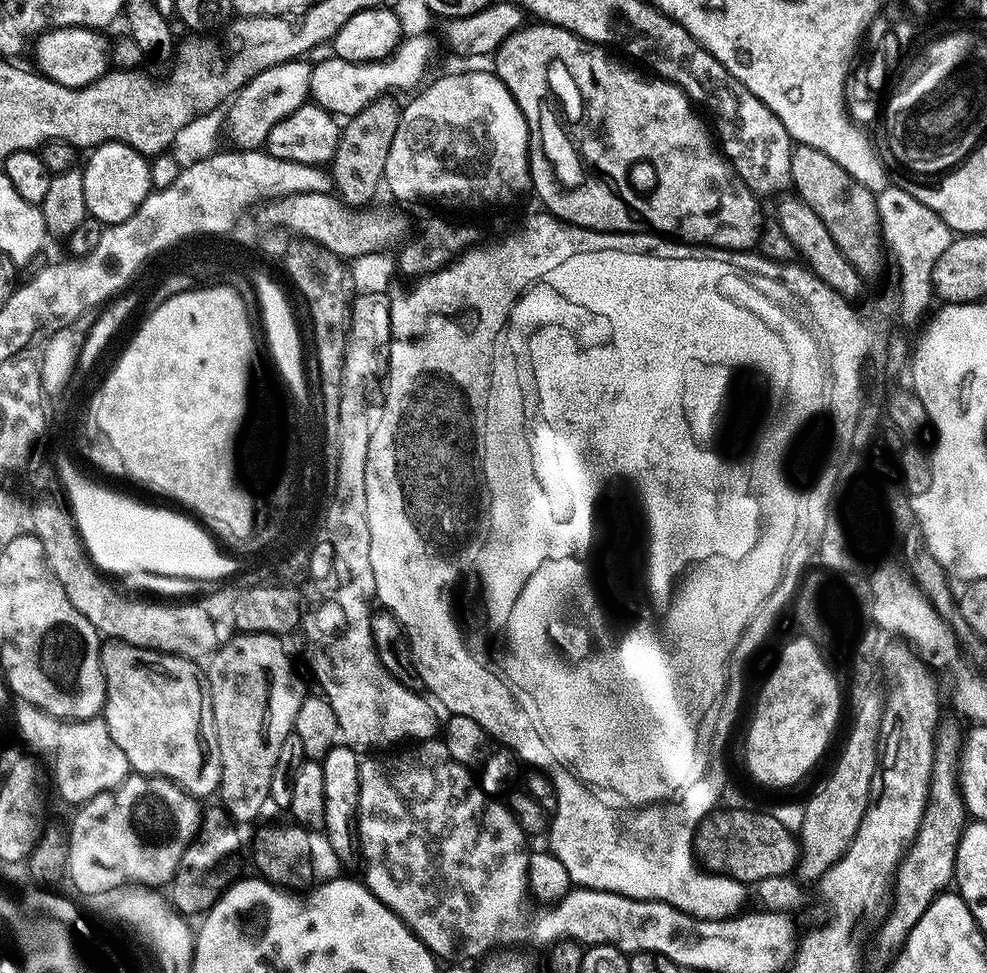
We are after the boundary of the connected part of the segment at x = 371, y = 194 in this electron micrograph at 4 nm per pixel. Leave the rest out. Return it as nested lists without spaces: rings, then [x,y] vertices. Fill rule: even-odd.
[[[388,96],[375,100],[370,106],[358,110],[358,114],[347,117],[340,129],[340,141],[330,161],[330,175],[335,195],[353,210],[368,206],[384,184],[386,158],[389,157],[402,109],[399,103],[396,105],[392,100],[395,99]]]

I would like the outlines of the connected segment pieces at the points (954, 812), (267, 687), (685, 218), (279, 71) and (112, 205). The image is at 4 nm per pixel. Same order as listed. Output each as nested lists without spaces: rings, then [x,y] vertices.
[[[944,758],[937,759],[932,765],[932,784],[928,787],[928,808],[924,812],[924,817],[920,823],[920,829],[916,835],[916,840],[908,848],[907,854],[902,858],[902,862],[896,871],[896,883],[892,886],[892,898],[888,914],[883,924],[878,930],[878,941],[888,954],[895,953],[904,947],[904,940],[908,932],[914,928],[918,918],[922,916],[930,906],[934,897],[940,895],[953,883],[956,870],[956,851],[960,841],[960,833],[966,824],[966,809],[964,800],[961,799],[958,791],[958,772],[952,764]]]
[[[265,632],[232,634],[206,660],[208,693],[222,762],[218,800],[237,825],[245,826],[270,800],[270,778],[282,742],[293,735],[306,689],[284,649],[285,641]]]
[[[532,22],[506,38],[494,53],[496,66],[494,73],[506,86],[525,116],[529,132],[528,164],[531,172],[531,187],[536,196],[545,204],[547,211],[559,220],[576,224],[580,228],[589,228],[595,232],[649,232],[659,234],[685,244],[698,244],[706,247],[728,248],[730,251],[747,252],[753,249],[762,232],[762,210],[759,197],[746,186],[739,174],[714,139],[711,127],[704,125],[705,117],[698,111],[697,105],[688,99],[688,95],[676,84],[662,80],[655,75],[643,76],[636,68],[623,64],[611,56],[607,47],[591,44],[581,36],[575,36],[570,30],[553,24]]]
[[[307,59],[282,62],[278,66],[270,66],[270,70],[262,70],[252,80],[248,81],[235,96],[231,97],[232,115],[230,126],[238,142],[237,147],[242,150],[256,150],[267,141],[270,130],[282,118],[294,114],[303,104],[309,103],[312,91],[312,64]]]
[[[115,142],[97,144],[87,156],[88,161],[82,164],[82,190],[86,190],[88,216],[102,226],[126,222],[126,218],[130,218],[130,214],[134,214],[134,210],[138,210],[149,192],[153,191],[149,157],[128,144]]]

